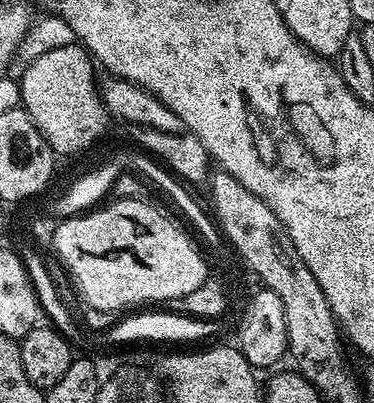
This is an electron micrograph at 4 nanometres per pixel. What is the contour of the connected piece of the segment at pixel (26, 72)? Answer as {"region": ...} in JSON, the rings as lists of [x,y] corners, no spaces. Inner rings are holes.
{"region":[[[74,44],[67,48],[54,48],[52,52],[43,52],[39,60],[20,71],[21,105],[53,149],[54,155],[81,154],[84,150],[91,149],[104,136],[105,129],[111,123],[111,115],[101,101],[98,83],[93,83],[93,66],[95,67],[95,62],[89,51],[80,44]]]}

